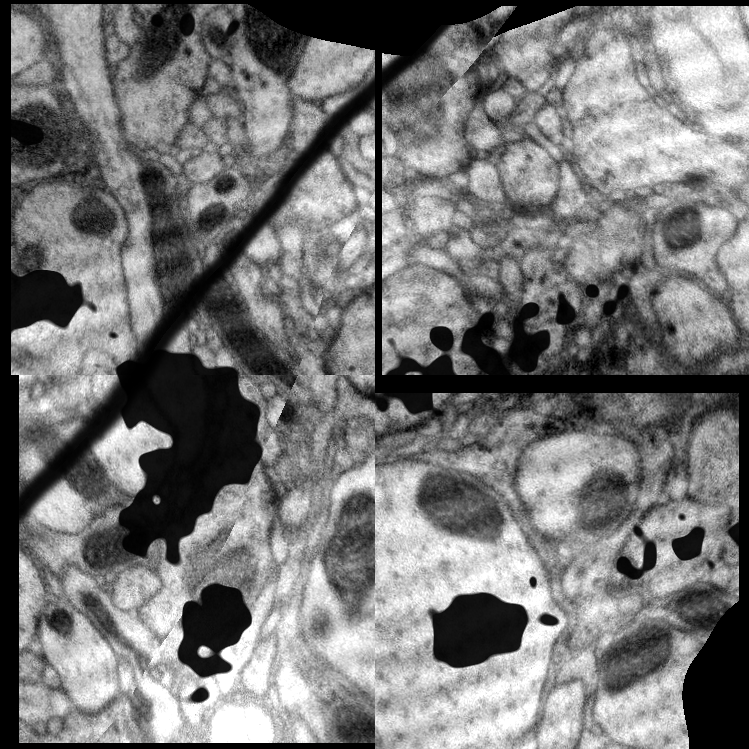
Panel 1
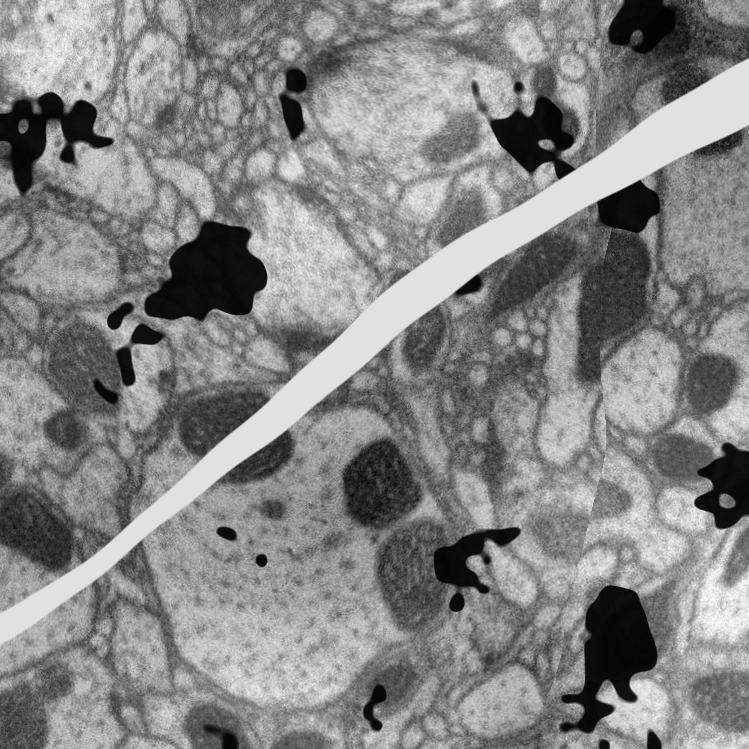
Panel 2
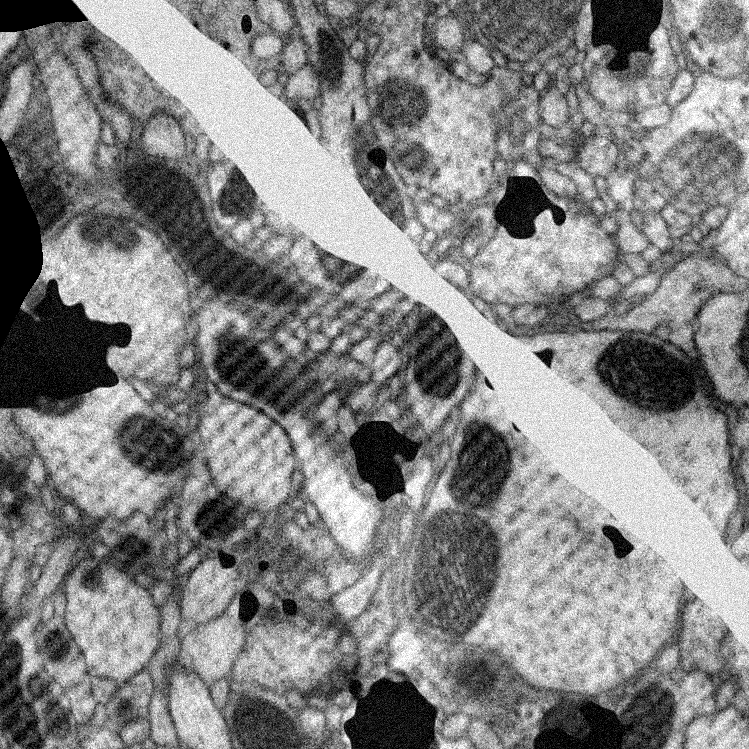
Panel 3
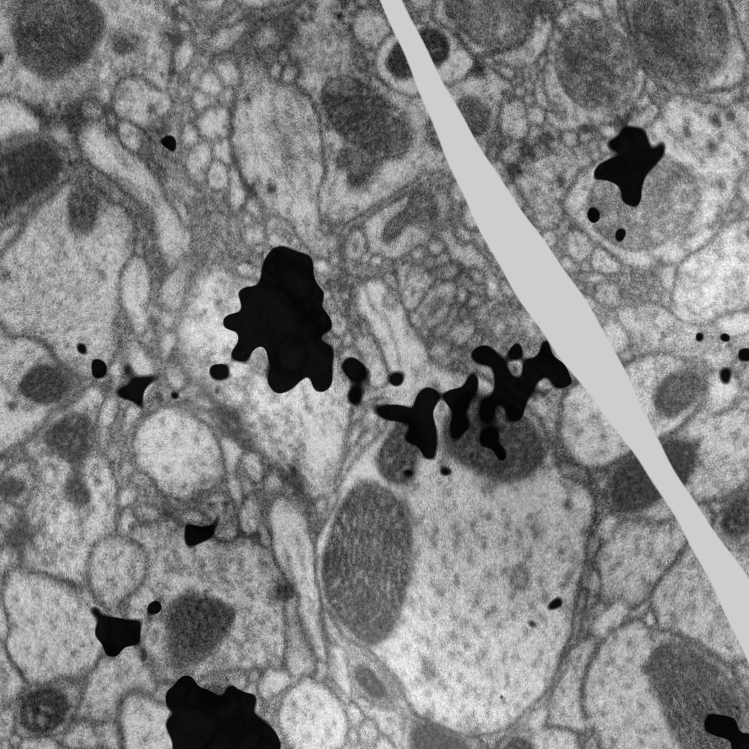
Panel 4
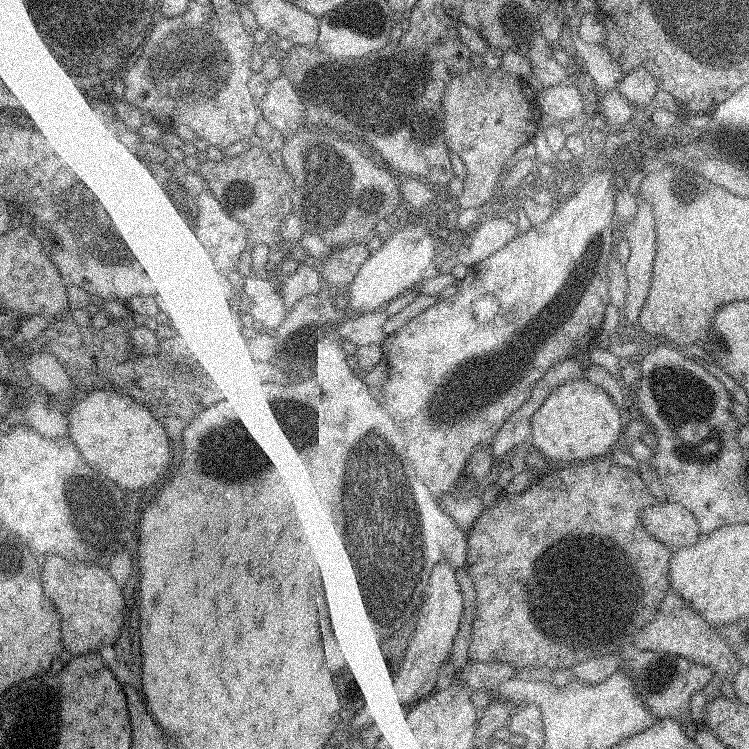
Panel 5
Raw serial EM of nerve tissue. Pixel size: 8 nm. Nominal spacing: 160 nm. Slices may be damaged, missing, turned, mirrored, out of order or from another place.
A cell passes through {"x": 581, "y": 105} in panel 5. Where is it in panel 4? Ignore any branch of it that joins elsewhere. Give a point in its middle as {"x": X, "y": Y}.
{"x": 216, "y": 123}

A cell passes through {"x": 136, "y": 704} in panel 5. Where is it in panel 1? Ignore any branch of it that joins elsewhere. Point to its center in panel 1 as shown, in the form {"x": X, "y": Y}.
{"x": 562, "y": 725}

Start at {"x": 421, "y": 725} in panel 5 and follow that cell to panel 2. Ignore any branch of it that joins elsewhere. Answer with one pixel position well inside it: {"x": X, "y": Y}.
{"x": 509, "y": 703}

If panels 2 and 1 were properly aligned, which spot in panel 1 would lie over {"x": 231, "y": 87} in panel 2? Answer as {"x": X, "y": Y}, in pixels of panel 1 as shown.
{"x": 423, "y": 203}

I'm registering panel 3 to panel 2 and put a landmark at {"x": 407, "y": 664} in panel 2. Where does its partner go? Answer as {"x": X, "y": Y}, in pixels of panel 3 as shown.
{"x": 470, "y": 652}

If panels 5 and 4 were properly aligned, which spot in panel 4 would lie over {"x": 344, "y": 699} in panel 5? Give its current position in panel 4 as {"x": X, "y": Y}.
{"x": 369, "y": 690}

